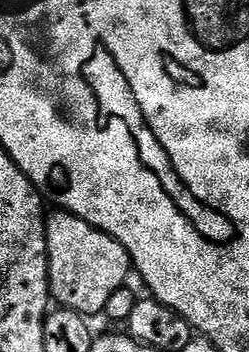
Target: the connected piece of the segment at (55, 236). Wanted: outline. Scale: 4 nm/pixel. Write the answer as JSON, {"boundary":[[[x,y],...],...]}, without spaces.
{"boundary":[[[56,209],[54,213],[46,215],[47,279],[51,281],[51,298],[59,301],[56,303],[64,310],[75,310],[84,316],[102,315],[105,304],[109,304],[109,296],[128,285],[127,277],[132,277],[133,274],[131,257],[116,238],[93,228],[93,224],[68,214],[65,210]]]}

